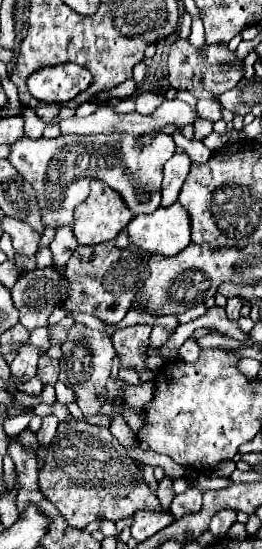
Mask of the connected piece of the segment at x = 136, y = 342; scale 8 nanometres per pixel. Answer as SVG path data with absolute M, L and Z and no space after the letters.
M135 324L123 330L117 330L111 340L113 346L121 358L121 368L133 366L139 372L145 370L145 360L147 360L147 346L149 346L149 334L151 326L147 324Z

